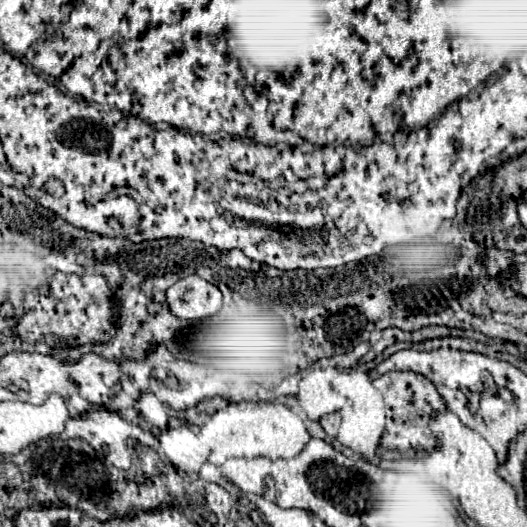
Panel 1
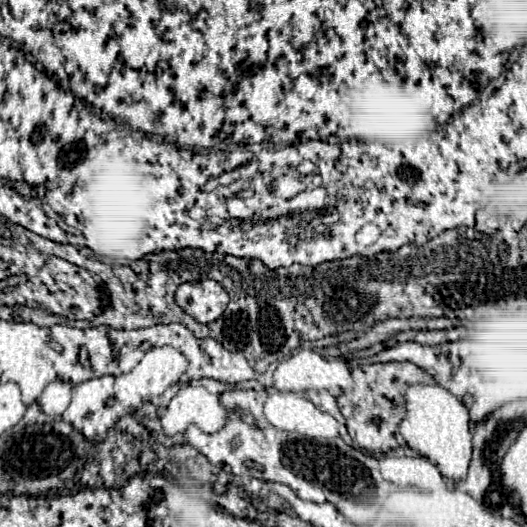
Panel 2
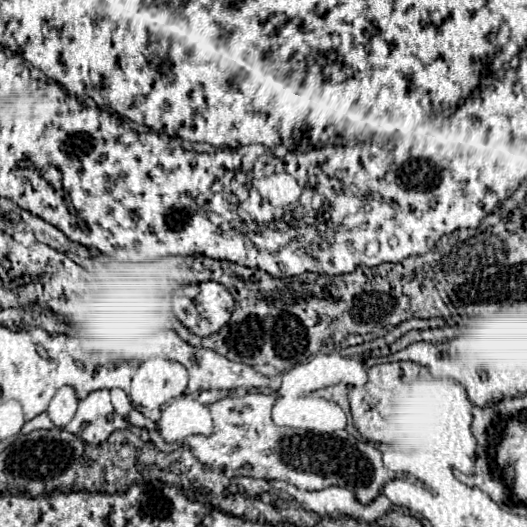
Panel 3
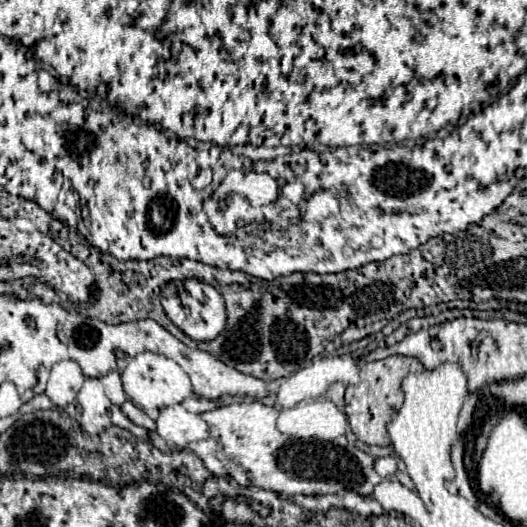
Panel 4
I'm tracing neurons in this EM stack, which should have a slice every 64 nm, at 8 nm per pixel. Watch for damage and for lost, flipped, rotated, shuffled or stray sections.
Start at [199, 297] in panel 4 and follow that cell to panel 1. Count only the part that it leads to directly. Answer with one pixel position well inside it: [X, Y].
[193, 297]

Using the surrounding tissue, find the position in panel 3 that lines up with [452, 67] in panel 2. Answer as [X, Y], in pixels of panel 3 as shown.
[464, 50]

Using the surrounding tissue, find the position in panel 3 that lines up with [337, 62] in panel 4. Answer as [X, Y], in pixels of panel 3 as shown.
[348, 43]

